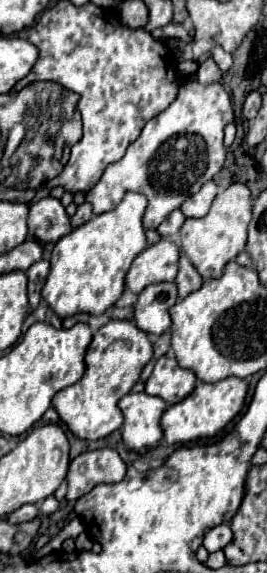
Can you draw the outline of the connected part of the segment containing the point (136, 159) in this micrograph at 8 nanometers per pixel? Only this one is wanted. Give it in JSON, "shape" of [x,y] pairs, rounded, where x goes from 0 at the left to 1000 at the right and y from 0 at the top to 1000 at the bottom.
{"shape":[[[708,140],[678,147],[670,164],[633,188],[543,216],[521,241],[476,258],[476,269],[446,283],[401,290],[363,325],[326,335],[326,353],[348,356],[348,370],[378,373],[423,366],[461,339],[498,332],[543,339],[558,349],[536,394],[588,398],[625,373],[670,363],[828,297],[850,269],[835,255],[835,227],[873,206],[865,168],[828,143],[745,147],[738,140]]]}

